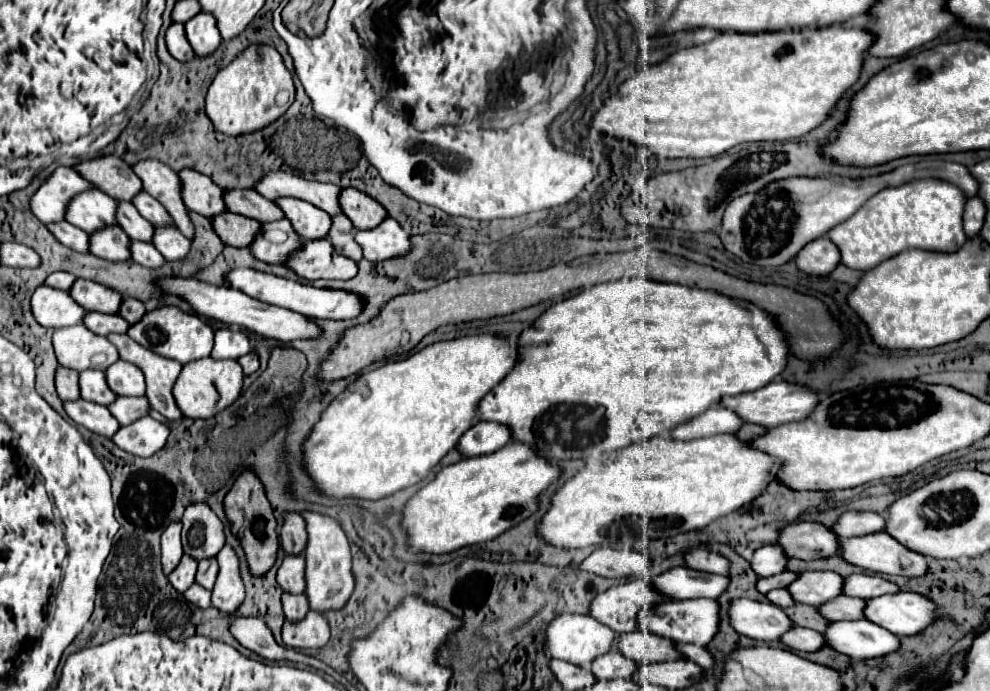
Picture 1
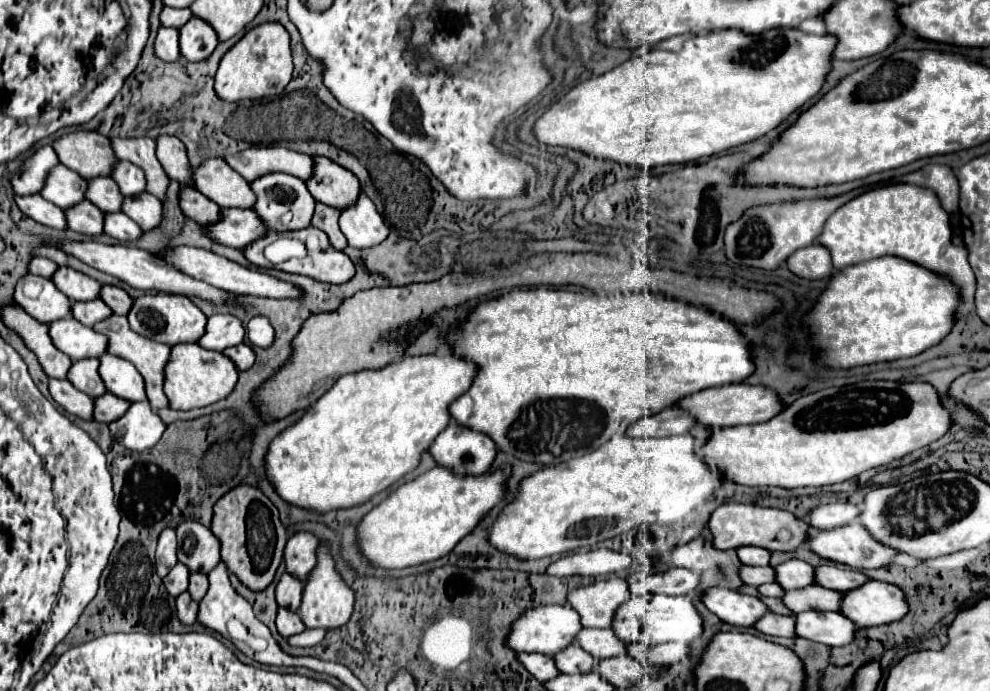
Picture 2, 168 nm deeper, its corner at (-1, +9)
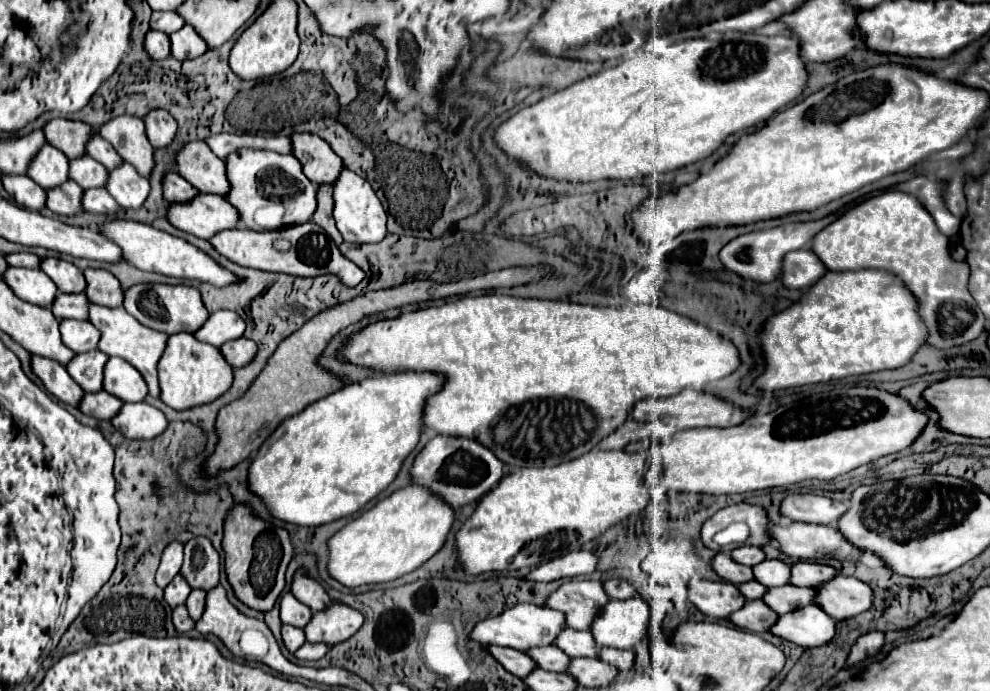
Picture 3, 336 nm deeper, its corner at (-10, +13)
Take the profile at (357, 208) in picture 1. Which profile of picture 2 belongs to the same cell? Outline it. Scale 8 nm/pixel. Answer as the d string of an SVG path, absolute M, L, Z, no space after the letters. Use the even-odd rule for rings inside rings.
M312 157L314 171L312 177L306 181L310 195L326 205L336 209L344 209L344 205L352 205L356 193L362 191L356 177L340 167L338 163L326 157Z

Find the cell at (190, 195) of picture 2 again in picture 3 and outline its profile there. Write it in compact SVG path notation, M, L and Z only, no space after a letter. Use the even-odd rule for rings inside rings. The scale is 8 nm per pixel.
M167 173L163 181L163 197L169 203L185 203L195 197L197 191L193 185L187 185L187 181L179 173Z

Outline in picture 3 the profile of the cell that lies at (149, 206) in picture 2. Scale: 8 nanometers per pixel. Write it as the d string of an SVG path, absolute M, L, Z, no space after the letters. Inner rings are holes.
M123 163L109 173L107 191L123 209L141 209L149 197L149 189L149 181L141 177L129 163Z

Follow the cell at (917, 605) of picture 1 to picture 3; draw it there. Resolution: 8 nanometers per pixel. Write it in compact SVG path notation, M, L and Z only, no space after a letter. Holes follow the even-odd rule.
M845 575L827 581L817 587L817 591L817 605L837 621L865 613L865 609L873 605L873 591L869 585Z

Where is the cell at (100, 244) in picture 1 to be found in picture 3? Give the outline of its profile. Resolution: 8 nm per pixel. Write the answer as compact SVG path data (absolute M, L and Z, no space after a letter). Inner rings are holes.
M67 181L65 185L47 191L47 207L57 215L79 215L83 213L81 193L83 189L75 181Z

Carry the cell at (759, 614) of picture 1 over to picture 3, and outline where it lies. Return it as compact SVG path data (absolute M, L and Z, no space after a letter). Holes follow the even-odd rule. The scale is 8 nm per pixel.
M691 581L689 599L701 613L713 619L727 619L747 603L737 585L727 581Z

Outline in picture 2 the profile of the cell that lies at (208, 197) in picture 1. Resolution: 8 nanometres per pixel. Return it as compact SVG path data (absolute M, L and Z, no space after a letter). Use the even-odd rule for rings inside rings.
M160 135L156 137L156 157L170 179L182 185L192 185L192 167L188 165L186 149L178 137Z

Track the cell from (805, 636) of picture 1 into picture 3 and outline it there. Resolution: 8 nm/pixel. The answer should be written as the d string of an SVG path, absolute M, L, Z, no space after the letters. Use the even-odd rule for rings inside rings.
M759 599L759 601L747 601L743 609L739 609L729 617L729 621L741 629L763 633L763 631L771 631L771 627L777 623L777 617L779 615L773 613L773 609L769 609L769 605L765 605Z

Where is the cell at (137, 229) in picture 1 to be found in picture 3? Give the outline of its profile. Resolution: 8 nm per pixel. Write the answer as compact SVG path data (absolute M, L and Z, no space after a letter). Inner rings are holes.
M85 155L71 161L69 177L77 181L83 189L97 189L97 187L105 187L105 181L109 179L109 171L99 161L93 161L93 157Z

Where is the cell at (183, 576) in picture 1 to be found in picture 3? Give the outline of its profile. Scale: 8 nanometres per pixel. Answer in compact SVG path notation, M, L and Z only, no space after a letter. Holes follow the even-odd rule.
M177 573L177 577L165 587L165 601L171 607L177 607L187 601L189 593L191 593L191 589L189 589L189 585L185 585L185 577L181 577L181 573Z

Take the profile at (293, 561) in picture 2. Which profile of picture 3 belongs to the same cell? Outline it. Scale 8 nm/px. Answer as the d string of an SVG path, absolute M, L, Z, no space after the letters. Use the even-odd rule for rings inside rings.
M301 567L297 573L295 573L295 579L293 579L293 585L291 585L291 591L293 595L305 603L307 607L311 607L311 611L321 611L325 609L331 599L323 587L321 581L309 577L309 573Z

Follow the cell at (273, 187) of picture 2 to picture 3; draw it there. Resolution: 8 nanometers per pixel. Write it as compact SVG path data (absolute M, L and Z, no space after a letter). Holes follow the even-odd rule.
M241 149L231 153L227 159L227 175L231 181L231 193L227 199L237 207L241 221L249 229L263 229L255 223L255 211L269 205L281 203L285 207L283 223L287 225L301 225L311 221L313 211L317 209L317 185L313 185L301 171L301 163L293 155L281 155L273 151L251 151Z

